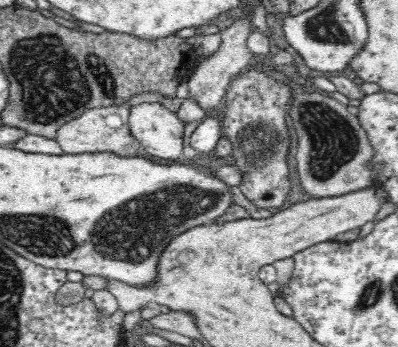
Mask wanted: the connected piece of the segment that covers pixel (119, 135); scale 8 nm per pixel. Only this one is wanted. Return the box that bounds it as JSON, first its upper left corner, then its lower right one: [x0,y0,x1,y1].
[56,93,163,159]

